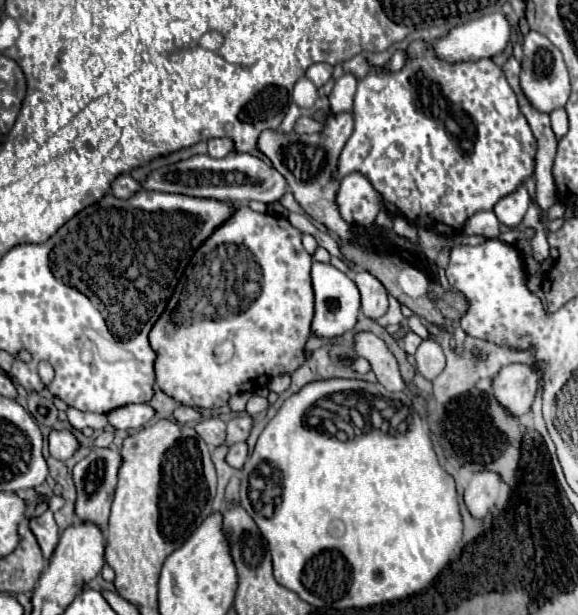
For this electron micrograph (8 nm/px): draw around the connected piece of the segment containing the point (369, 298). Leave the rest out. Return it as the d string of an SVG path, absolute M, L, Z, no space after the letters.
M356 271L352 279L362 295L362 313L370 319L382 317L388 309L388 293L384 285L368 271Z

